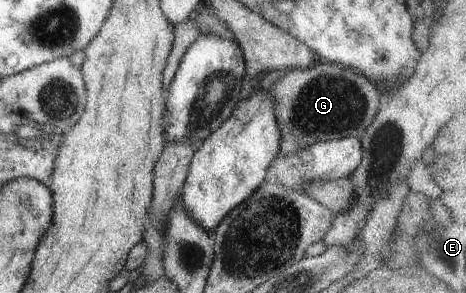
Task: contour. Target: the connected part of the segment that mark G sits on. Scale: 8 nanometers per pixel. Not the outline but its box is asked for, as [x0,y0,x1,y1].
[268,61,380,156]

